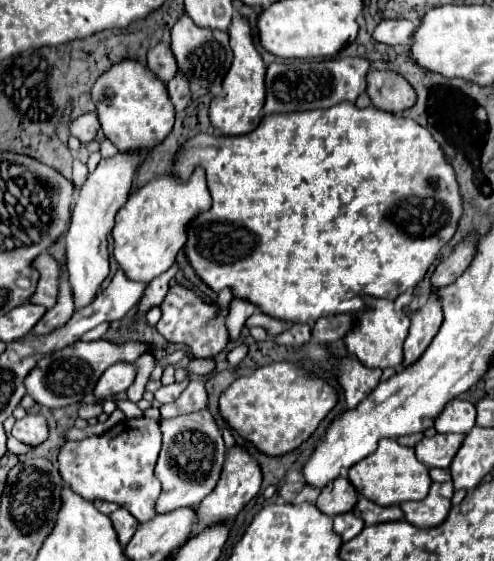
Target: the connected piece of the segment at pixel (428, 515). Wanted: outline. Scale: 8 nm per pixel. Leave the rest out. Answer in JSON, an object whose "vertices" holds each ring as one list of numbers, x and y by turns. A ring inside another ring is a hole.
{"vertices":[[434,482,428,496,420,502,402,502,400,508,404,512,404,518,416,526,416,528,434,528,442,524,450,512,454,486,452,482,438,484]]}

